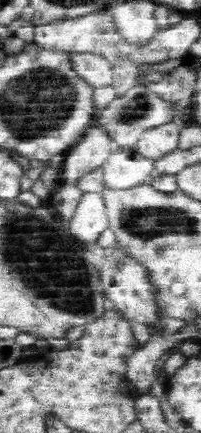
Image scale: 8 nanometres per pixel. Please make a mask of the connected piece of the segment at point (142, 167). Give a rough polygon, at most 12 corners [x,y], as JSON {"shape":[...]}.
{"shape":[[114,149],[103,164],[105,188],[148,183],[154,161]]}

